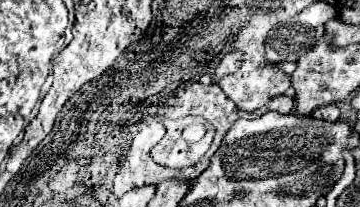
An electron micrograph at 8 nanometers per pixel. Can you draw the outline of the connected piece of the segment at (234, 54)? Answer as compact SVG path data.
M231 51L225 55L225 59L221 59L221 63L217 65L215 73L213 73L213 81L221 79L223 75L229 75L229 73L235 73L239 69L239 63L241 63L243 55L239 55L239 51Z

